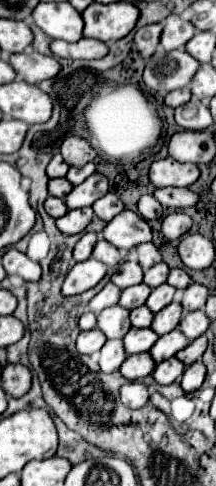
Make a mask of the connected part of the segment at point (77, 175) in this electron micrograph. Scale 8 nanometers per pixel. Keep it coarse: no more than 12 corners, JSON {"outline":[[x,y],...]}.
{"outline":[[95,163],[71,167],[67,179],[73,185],[83,183],[95,173]]}

